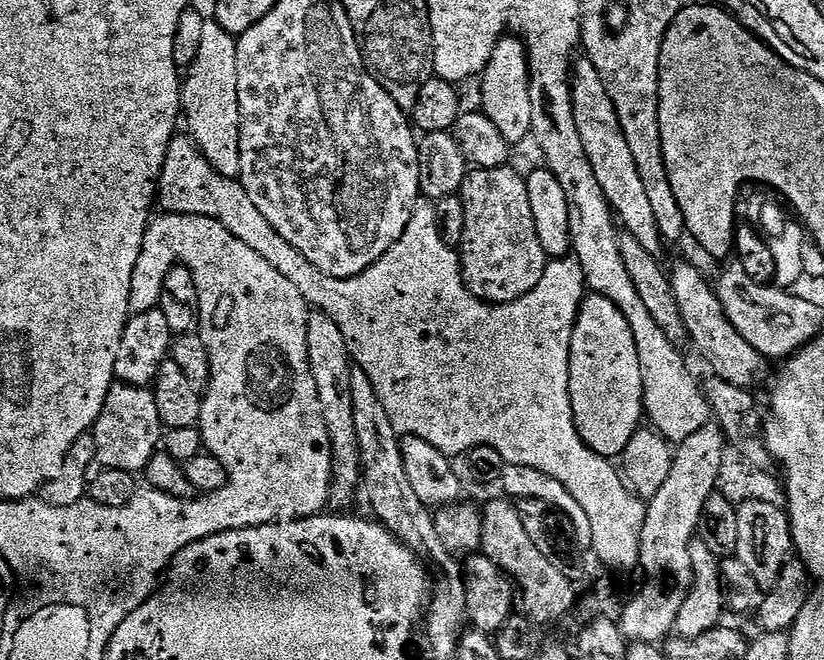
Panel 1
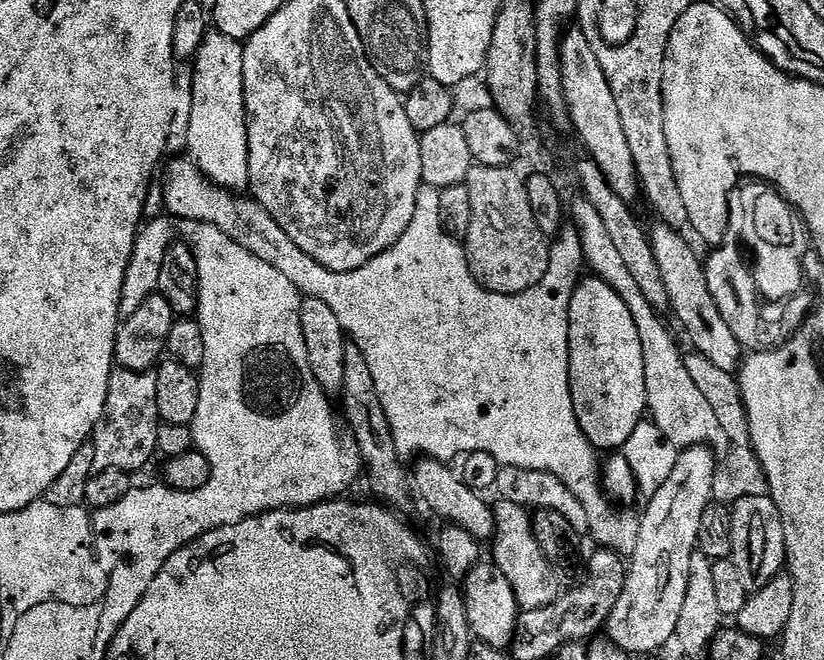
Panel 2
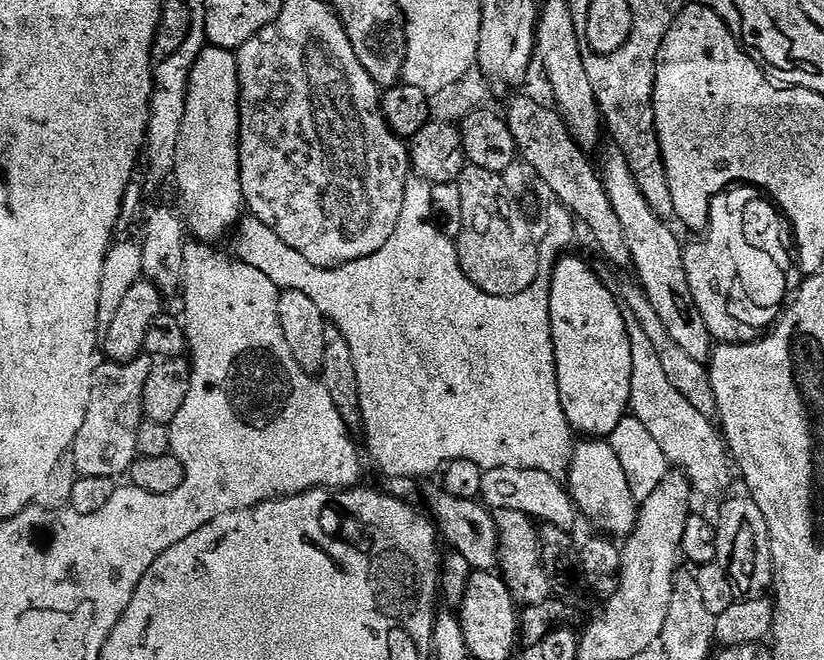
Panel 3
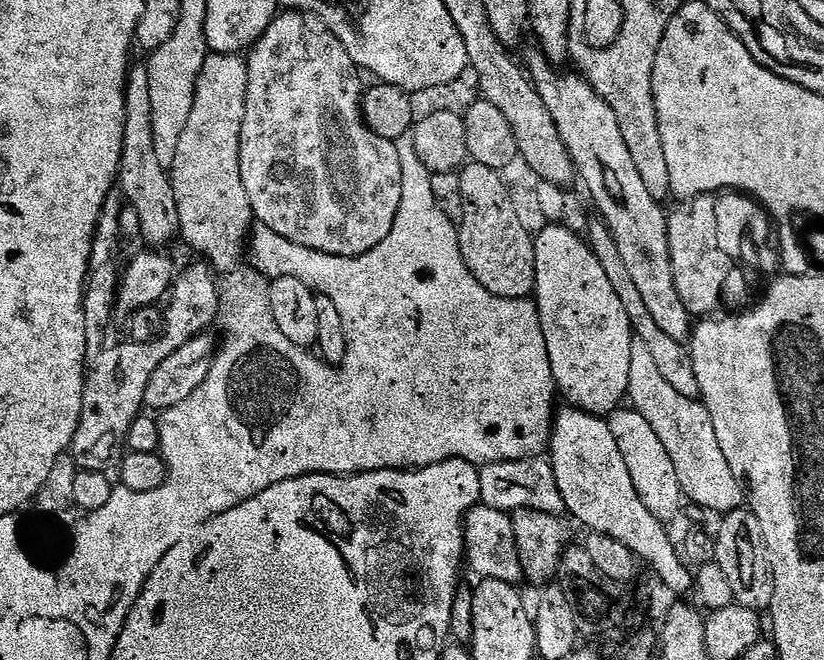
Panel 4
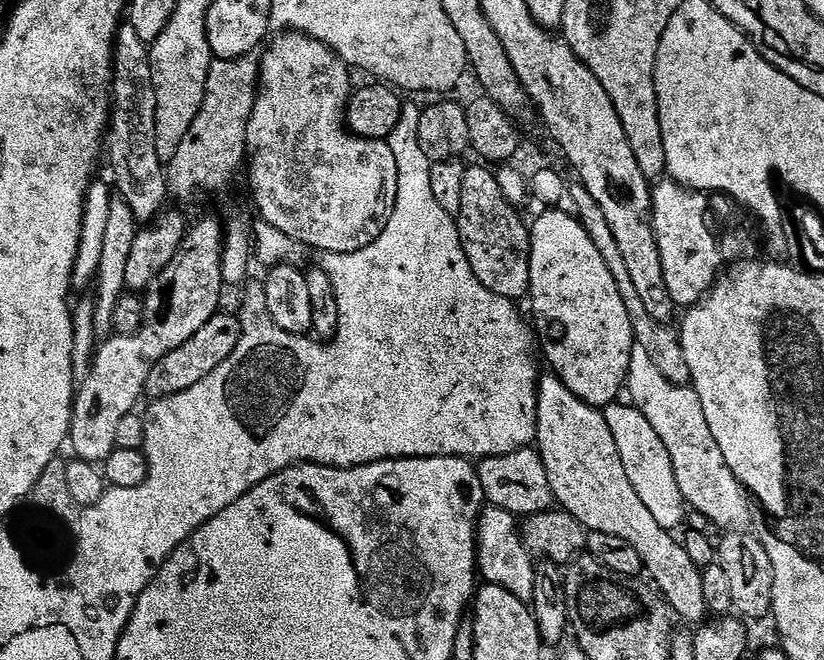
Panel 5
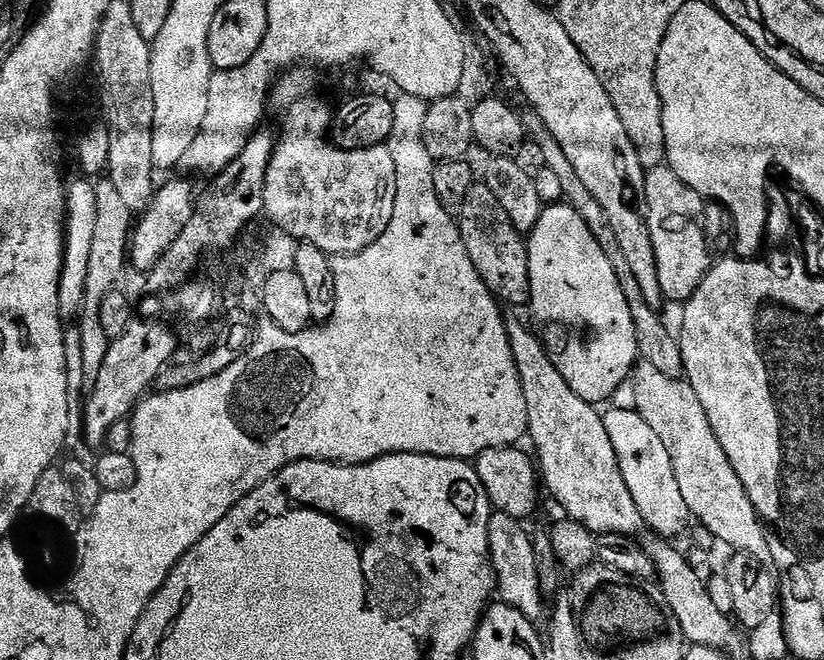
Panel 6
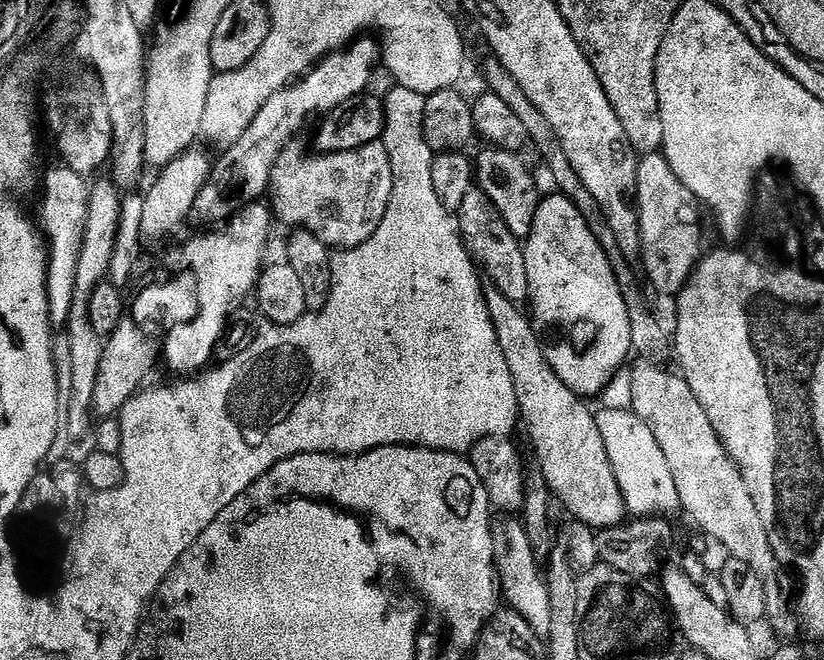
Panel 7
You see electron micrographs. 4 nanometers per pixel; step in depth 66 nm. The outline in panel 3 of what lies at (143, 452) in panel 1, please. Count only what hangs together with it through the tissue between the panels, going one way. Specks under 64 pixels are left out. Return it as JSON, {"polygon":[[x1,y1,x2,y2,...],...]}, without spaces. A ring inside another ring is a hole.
{"polygon":[[141,354,127,362,104,362,99,365,96,373,96,386,92,404,88,407,86,422,82,422,82,430,78,430,76,443,70,452,74,459,74,467,80,476,119,477,119,472,127,473,140,456,138,446,139,428,146,421,144,415,144,384,150,378,154,367,153,357]]}

